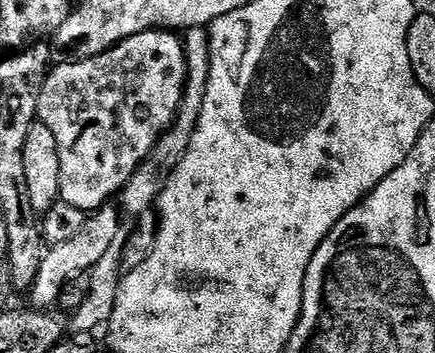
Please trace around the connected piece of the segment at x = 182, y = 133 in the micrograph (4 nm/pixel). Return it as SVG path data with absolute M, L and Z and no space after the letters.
M206 28L188 29L185 33L185 48L187 50L187 82L183 88L183 98L179 114L175 117L175 122L171 128L160 137L155 150L137 167L137 171L129 179L129 183L123 188L121 194L121 213L124 218L120 220L117 239L109 246L109 251L105 251L98 263L91 268L91 287L89 295L85 297L85 303L77 307L71 314L72 334L95 333L98 325L106 326L113 315L113 307L117 307L117 291L123 267L123 248L125 243L129 243L129 237L135 227L134 219L145 215L145 211L155 209L158 199L165 191L169 183L171 173L183 162L185 155L191 146L193 131L197 131L197 123L201 119L201 109L205 107L205 95L209 87L209 73L211 71L211 47L209 44L209 33Z

